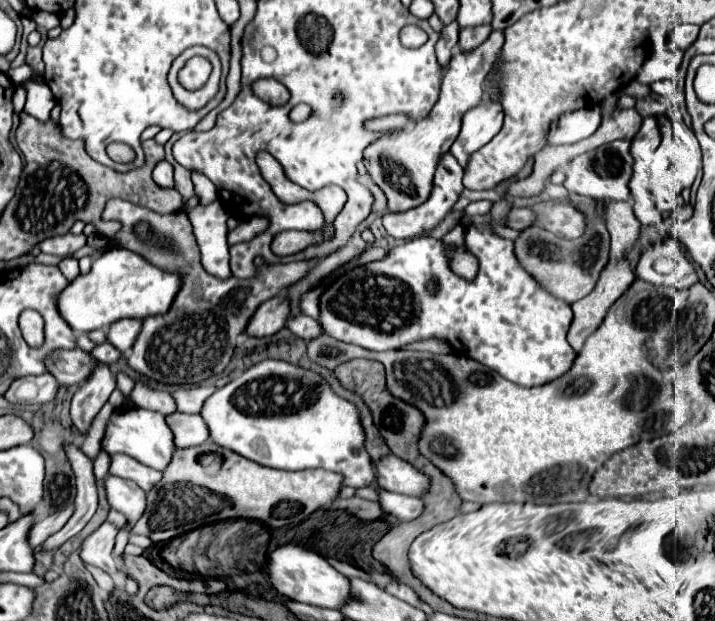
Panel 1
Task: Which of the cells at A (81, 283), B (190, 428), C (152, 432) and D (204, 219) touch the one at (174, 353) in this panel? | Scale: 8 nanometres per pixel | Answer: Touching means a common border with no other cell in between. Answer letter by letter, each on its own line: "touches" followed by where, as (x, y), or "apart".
A: touches (175, 293)
B: apart
C: apart
D: touches (199, 249)

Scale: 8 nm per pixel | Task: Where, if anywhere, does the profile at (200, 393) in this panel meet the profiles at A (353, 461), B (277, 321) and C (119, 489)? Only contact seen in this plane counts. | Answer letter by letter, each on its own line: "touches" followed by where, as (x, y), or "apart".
A: touches (204, 401)
B: apart
C: apart

